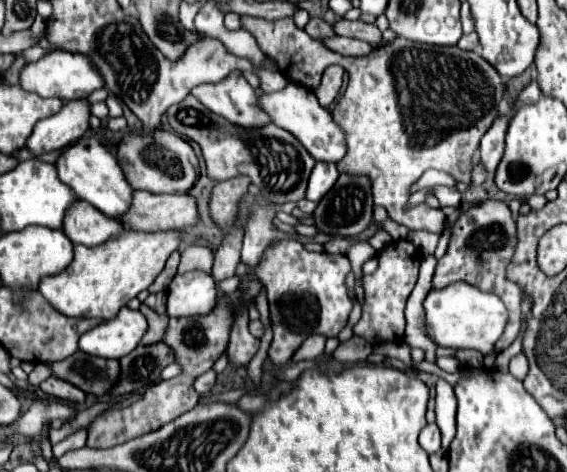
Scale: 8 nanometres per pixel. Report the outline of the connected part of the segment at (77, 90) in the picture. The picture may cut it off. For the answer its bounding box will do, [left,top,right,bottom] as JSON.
[19,51,103,101]

